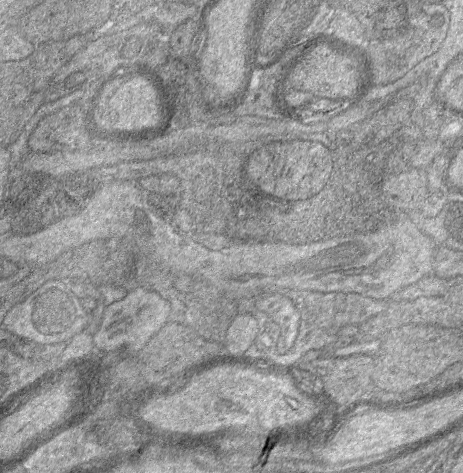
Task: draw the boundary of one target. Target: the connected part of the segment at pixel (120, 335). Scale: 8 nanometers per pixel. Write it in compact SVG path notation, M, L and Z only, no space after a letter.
M142 286L128 287L127 295L108 306L104 311L102 323L93 335L97 352L127 350L130 354L138 354L150 339L169 322L171 304L159 293Z

